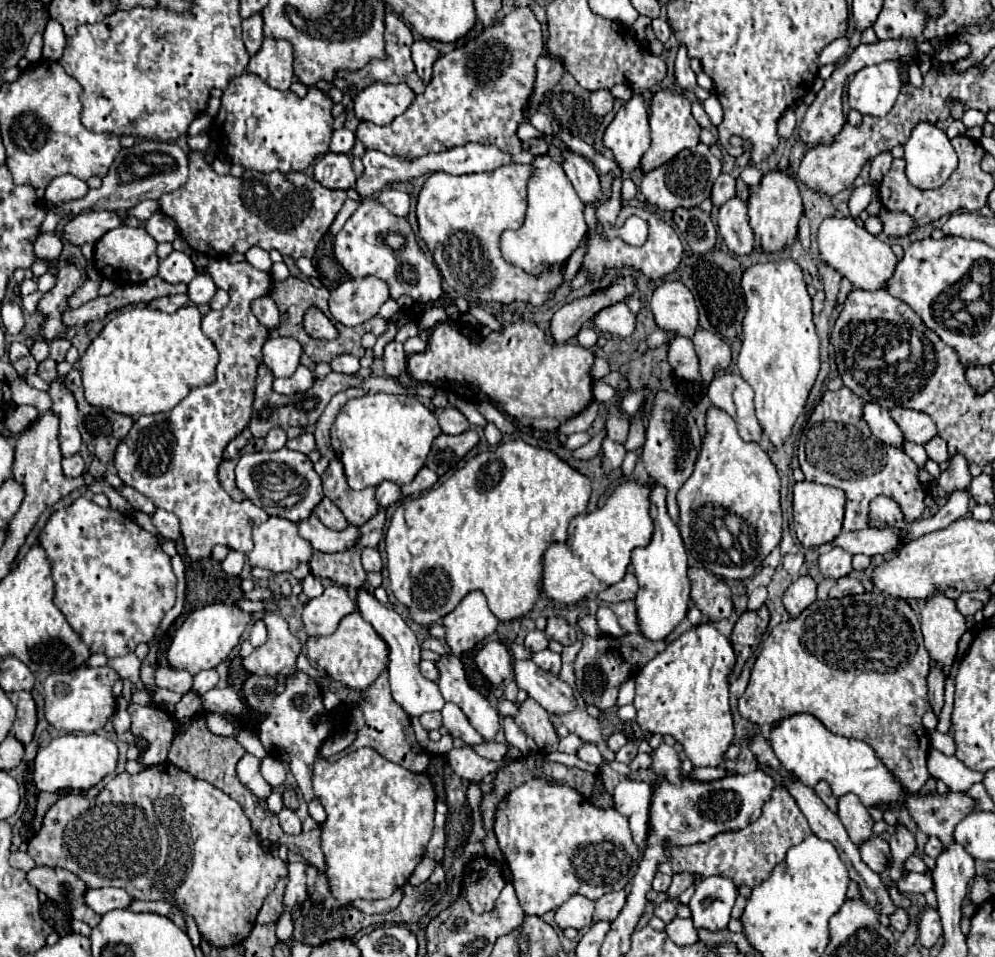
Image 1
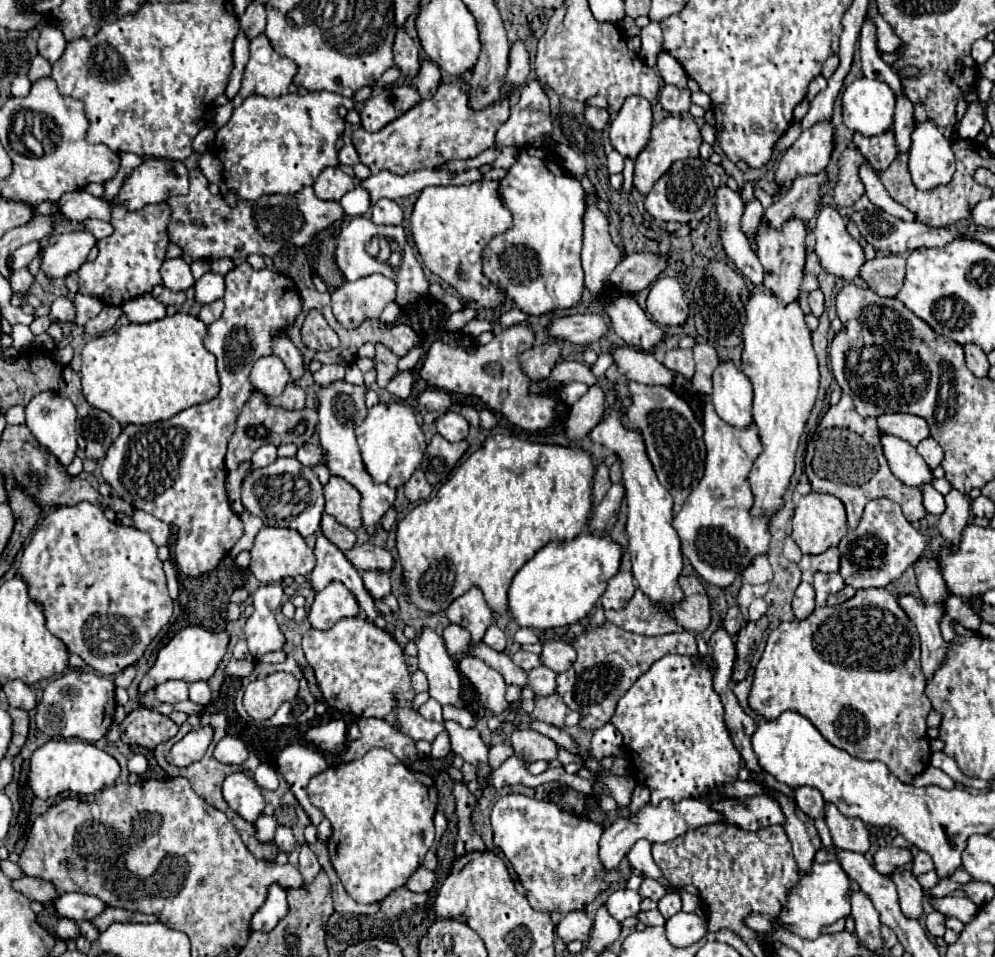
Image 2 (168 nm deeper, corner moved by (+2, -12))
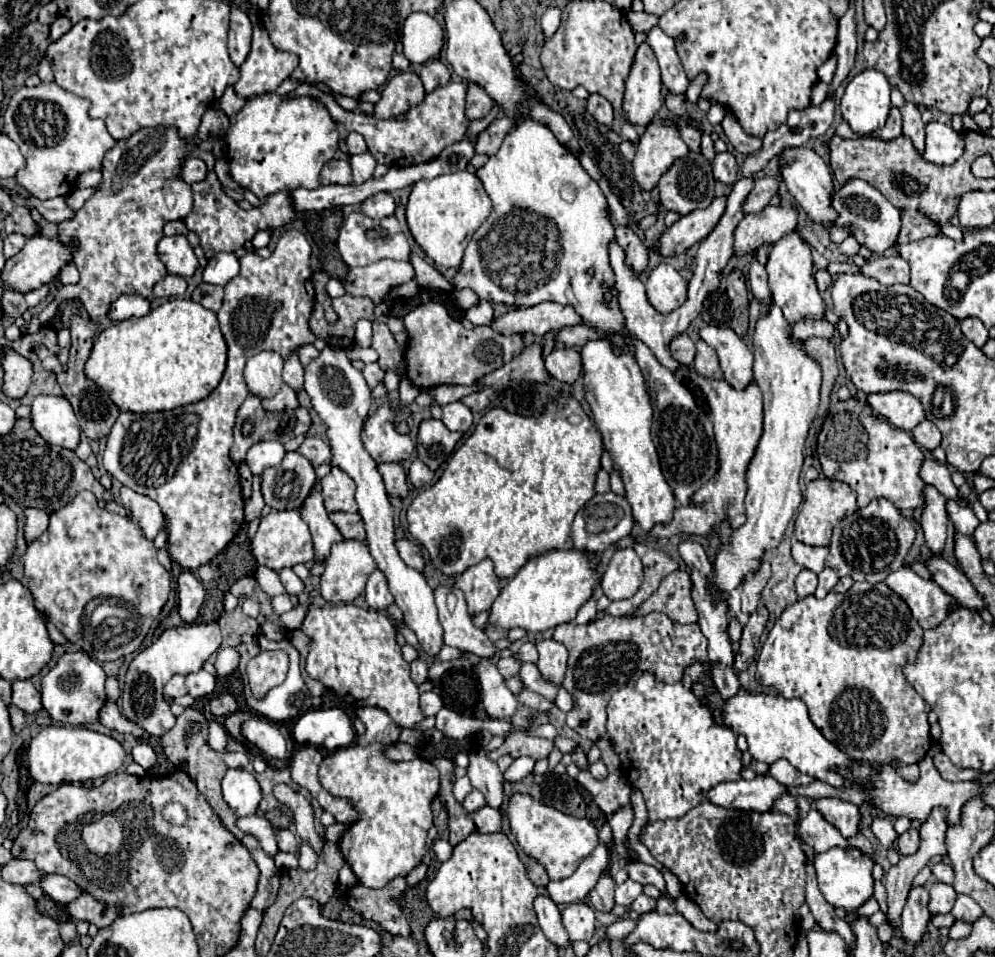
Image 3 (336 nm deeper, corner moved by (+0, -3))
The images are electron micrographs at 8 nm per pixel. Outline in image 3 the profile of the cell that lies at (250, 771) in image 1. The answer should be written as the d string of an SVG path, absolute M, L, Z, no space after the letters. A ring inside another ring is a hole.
M227 770L223 778L223 798L237 816L251 816L257 812L261 788L253 774L245 770Z

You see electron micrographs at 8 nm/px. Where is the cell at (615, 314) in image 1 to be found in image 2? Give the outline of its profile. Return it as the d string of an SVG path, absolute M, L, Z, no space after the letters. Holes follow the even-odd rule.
M573 313L573 315L555 319L549 327L549 335L571 343L591 345L591 343L597 343L607 333L607 329L609 329L609 323L603 315Z

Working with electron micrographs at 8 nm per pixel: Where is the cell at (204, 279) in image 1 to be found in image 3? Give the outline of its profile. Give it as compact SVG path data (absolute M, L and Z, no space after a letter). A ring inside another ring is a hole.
M219 252L205 266L203 282L225 286L237 274L239 274L239 258L237 258L237 254L235 252Z

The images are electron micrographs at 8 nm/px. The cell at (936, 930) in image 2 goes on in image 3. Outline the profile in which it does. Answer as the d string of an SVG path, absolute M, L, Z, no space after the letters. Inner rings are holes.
M935 882L929 888L929 912L933 912L933 914L951 912L951 908L955 904L955 898L957 898L957 892L955 892L955 888L951 884Z

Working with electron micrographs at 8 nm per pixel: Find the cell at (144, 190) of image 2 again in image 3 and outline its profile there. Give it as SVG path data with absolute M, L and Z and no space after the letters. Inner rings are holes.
M187 158L183 162L183 168L181 168L181 176L187 184L195 184L195 182L201 182L205 176L207 176L207 166L201 158Z

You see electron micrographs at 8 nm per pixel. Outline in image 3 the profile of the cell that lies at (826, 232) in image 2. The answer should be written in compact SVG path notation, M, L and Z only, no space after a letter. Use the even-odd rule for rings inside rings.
M791 146L791 148L783 148L777 156L779 160L779 172L781 178L787 186L787 190L791 192L791 196L799 202L799 206L819 224L831 226L837 218L837 212L831 208L831 194L833 194L833 178L829 168L825 166L825 162L821 160L821 156L809 148L809 146Z

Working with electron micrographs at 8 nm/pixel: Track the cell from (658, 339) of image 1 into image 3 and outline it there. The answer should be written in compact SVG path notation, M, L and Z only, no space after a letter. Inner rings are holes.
M707 326L699 330L699 336L715 348L719 356L721 370L725 374L725 380L741 390L753 380L753 354L745 346L745 342L731 330L723 326Z

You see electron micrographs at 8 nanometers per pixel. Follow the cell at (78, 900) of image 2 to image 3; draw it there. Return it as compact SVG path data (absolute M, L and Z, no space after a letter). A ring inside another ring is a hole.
M45 874L39 884L41 884L43 892L59 904L69 904L71 900L75 900L81 894L81 888L61 874Z

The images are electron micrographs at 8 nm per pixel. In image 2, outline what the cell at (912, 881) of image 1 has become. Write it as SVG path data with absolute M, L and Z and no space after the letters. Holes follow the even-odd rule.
M925 893L925 897L929 899L929 903L933 905L935 911L939 911L943 915L957 917L963 923L969 923L975 917L975 913L979 911L979 907L973 901L969 901L967 897L943 897L943 899L937 899L937 897L931 897L927 893Z

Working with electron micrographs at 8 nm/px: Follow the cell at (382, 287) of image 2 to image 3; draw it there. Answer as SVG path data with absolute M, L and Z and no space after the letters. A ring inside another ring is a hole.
M379 260L369 266L349 270L345 278L345 290L353 296L369 296L373 302L381 302L389 288L409 282L415 276L413 266L403 260Z

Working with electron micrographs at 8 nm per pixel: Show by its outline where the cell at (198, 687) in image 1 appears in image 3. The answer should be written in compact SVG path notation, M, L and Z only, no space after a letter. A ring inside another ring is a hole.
M199 670L199 672L193 672L187 676L185 686L187 686L189 696L203 698L215 690L215 676L205 672L205 670Z

